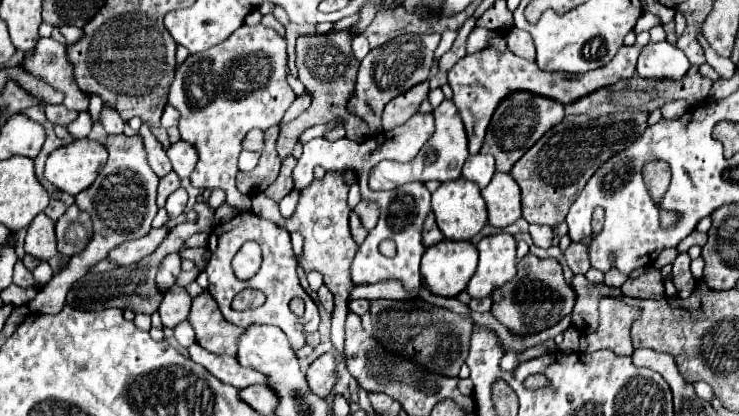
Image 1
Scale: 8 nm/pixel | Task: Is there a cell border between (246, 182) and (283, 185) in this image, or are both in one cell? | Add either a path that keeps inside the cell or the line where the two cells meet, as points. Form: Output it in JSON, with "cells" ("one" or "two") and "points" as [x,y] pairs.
{"cells":"two","points":[[263,193],[278,178],[278,175],[281,171],[282,162]]}

